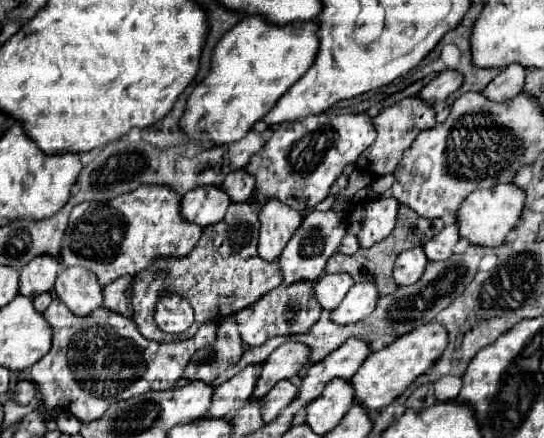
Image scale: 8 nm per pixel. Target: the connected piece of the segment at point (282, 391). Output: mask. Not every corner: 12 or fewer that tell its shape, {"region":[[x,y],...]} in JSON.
{"region":[[282,380],[262,398],[262,420],[272,422],[298,394]]}

